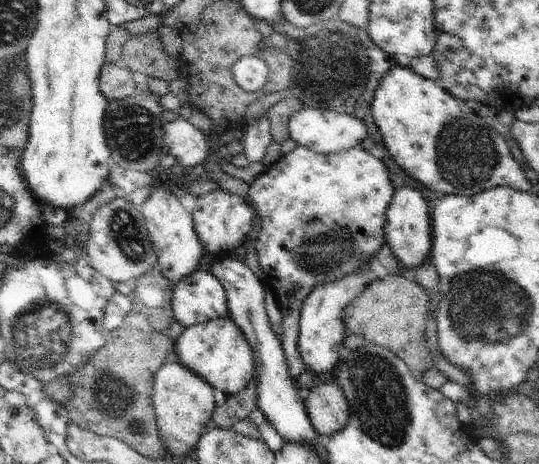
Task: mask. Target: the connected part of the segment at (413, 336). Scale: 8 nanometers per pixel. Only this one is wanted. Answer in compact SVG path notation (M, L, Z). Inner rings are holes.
M389 274L383 280L373 281L345 308L344 324L349 334L363 335L367 342L386 347L397 354L407 364L412 376L422 381L425 372L435 367L425 342L429 305L430 294L411 275Z

